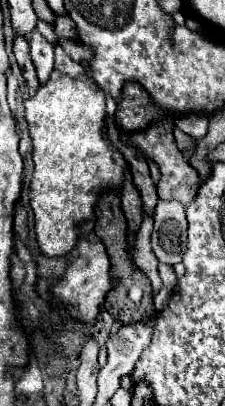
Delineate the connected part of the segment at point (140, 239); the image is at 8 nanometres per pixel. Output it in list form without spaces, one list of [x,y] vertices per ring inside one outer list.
[[[144,213],[142,227],[132,241],[132,257],[134,257],[134,263],[148,275],[152,293],[155,295],[156,291],[162,288],[163,283],[160,281],[158,272],[158,259],[152,255],[152,249],[150,249],[150,233],[152,233],[152,217],[148,213]]]

